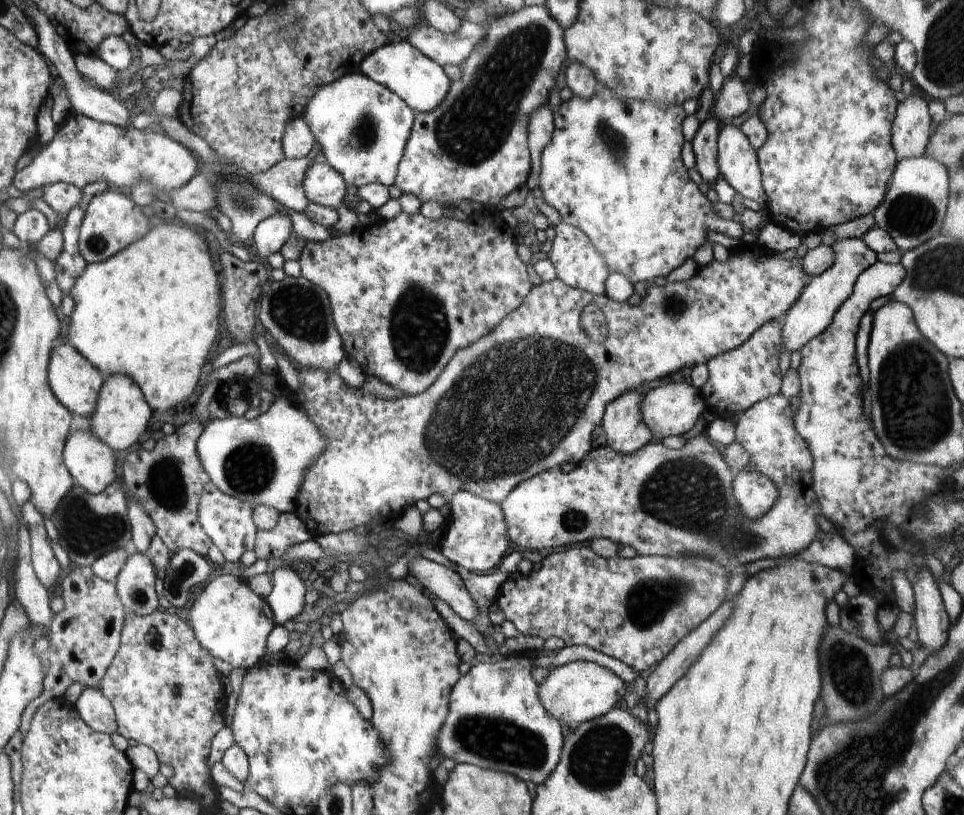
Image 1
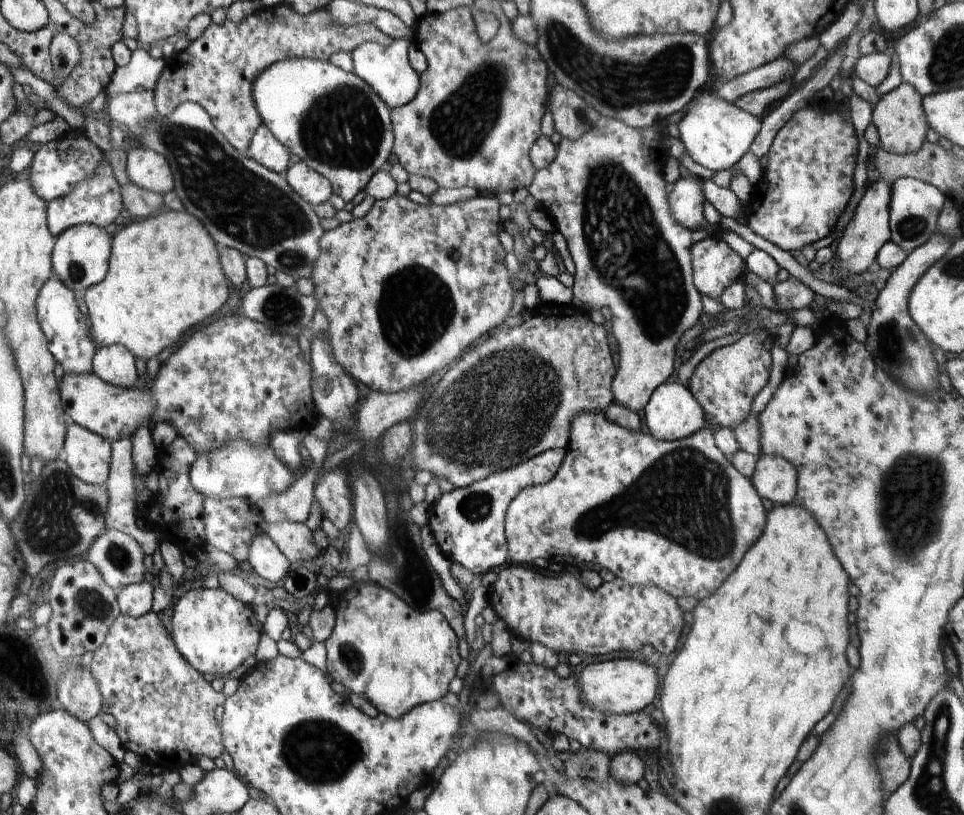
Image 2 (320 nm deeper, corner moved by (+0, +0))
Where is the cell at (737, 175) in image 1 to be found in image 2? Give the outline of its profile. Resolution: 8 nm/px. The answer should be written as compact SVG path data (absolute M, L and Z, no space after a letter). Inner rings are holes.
M709 85L693 96L691 102L685 106L686 114L677 125L679 138L690 158L712 172L720 172L736 164L749 151L750 144L760 132L762 119L743 111L733 102L720 98L716 91L708 89Z

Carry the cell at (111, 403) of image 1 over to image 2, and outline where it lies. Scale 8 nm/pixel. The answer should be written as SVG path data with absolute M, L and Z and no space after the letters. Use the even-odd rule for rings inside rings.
M125 346L98 347L92 364L94 374L117 387L132 387L138 380L134 356Z

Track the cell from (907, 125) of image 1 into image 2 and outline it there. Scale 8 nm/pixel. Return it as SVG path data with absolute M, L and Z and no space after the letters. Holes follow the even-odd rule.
M908 83L883 94L872 106L872 120L879 134L879 146L889 153L899 155L916 154L926 142L929 124L923 109L923 96Z

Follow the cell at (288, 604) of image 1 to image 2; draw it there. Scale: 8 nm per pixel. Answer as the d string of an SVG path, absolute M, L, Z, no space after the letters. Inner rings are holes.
M265 532L257 534L249 546L249 554L246 557L248 566L257 572L264 580L279 583L289 571L290 563L282 554L277 543Z

